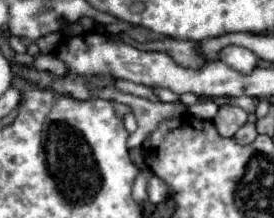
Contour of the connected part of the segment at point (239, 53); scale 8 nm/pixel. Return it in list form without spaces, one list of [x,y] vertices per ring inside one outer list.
[[[227,46],[217,54],[217,58],[227,66],[231,66],[233,70],[239,70],[241,74],[251,74],[251,70],[255,70],[257,66],[255,54],[241,46]]]

